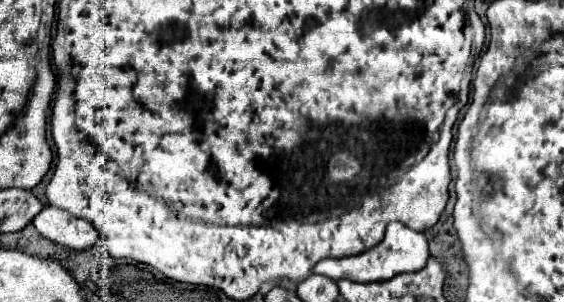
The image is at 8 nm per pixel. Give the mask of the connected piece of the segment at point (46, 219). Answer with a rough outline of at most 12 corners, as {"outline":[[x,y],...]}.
{"outline":[[46,205],[32,225],[70,249],[90,249],[98,231],[88,219]]}

